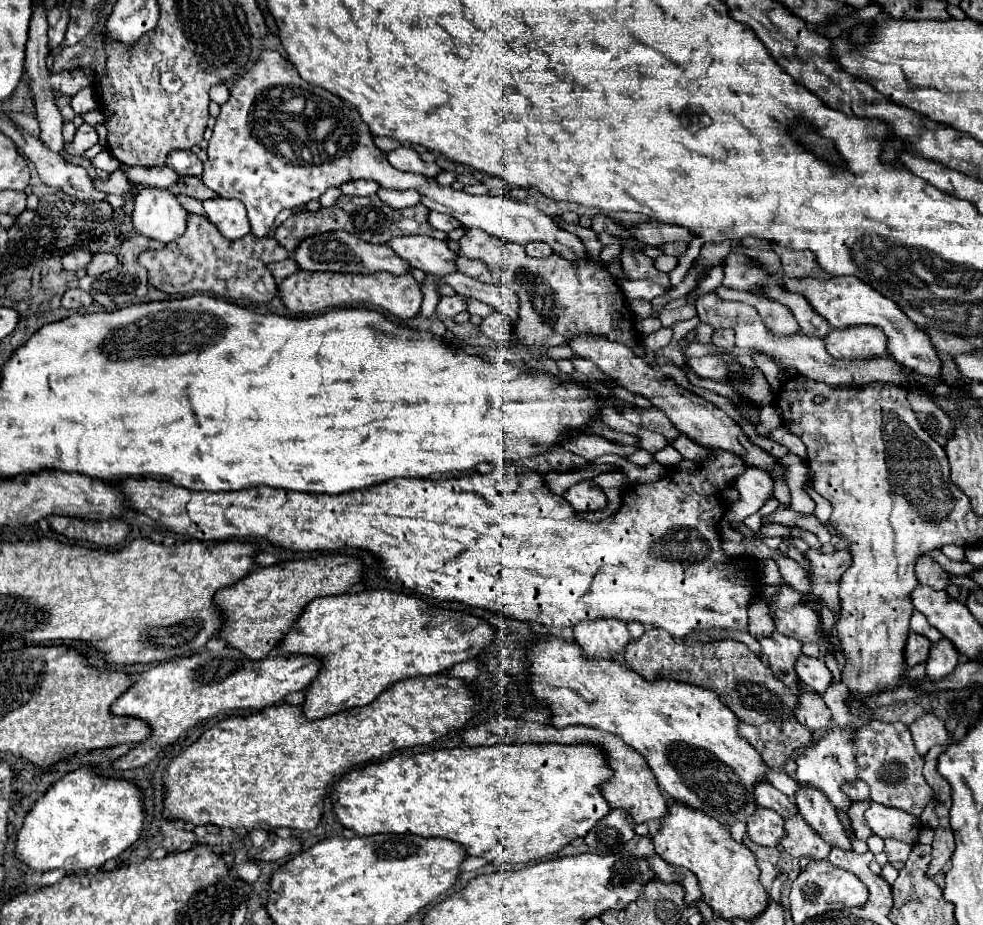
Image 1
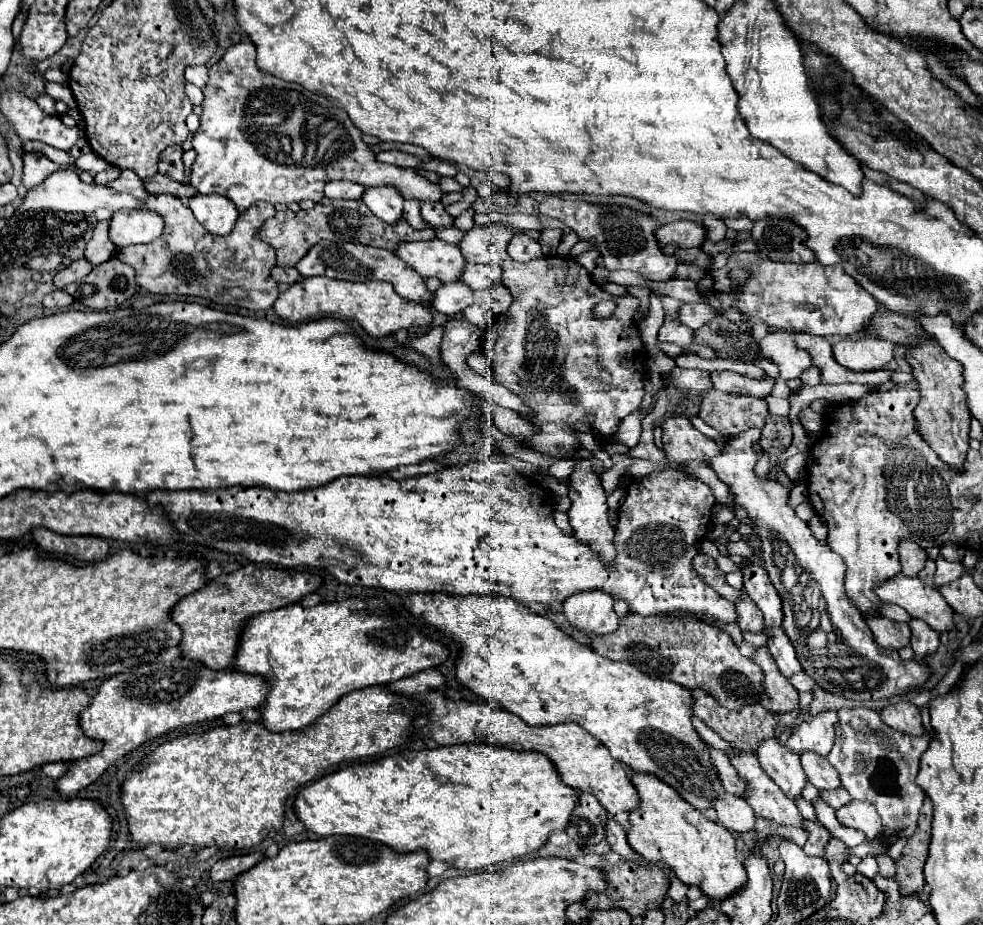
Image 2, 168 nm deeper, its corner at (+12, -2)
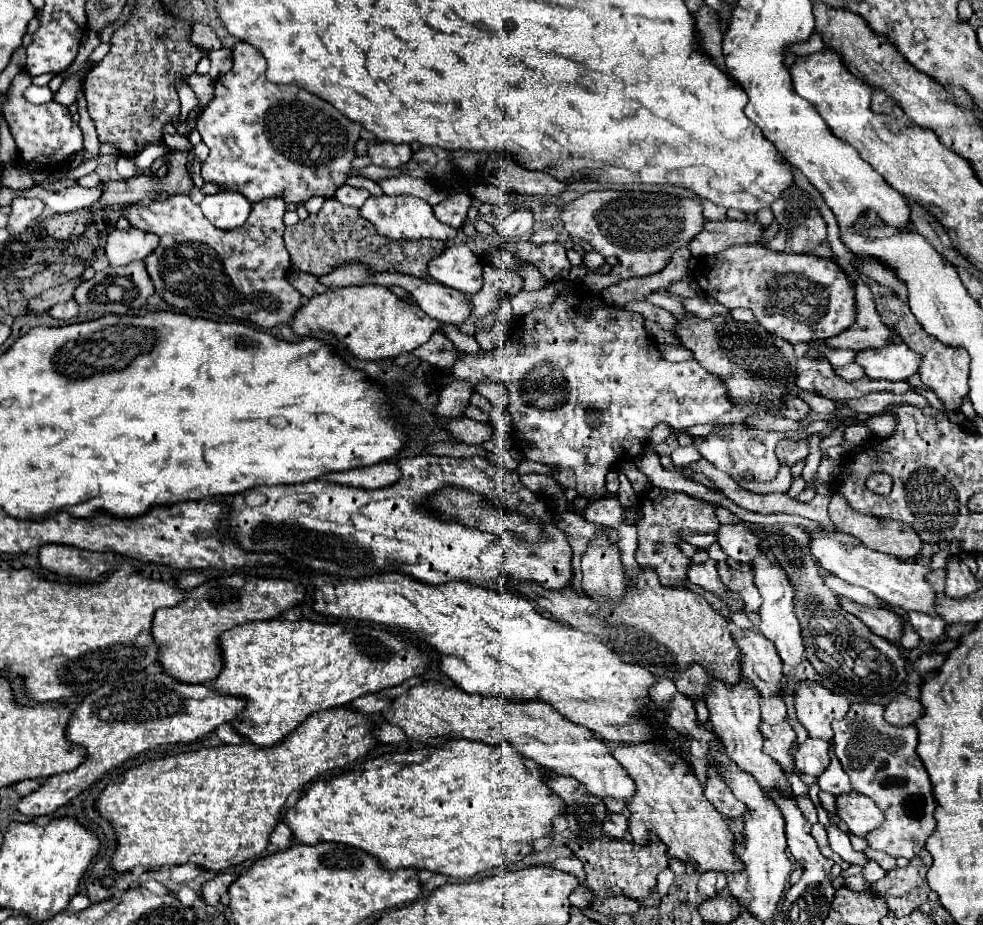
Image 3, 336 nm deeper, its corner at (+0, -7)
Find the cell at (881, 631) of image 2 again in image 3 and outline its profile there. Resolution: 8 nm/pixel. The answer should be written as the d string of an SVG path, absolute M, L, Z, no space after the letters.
M839 596L839 606L857 616L873 634L889 640L889 642L897 642L901 638L901 618L885 608L871 608L871 606L863 606L857 604L853 600L847 600L843 596Z

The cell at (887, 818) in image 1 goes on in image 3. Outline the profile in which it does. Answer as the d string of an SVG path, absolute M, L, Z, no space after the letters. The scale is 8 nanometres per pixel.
M847 792L847 794L837 796L835 808L837 808L837 816L841 818L841 822L845 822L849 830L857 836L865 836L867 832L881 826L881 820L885 820L885 816L881 816L873 800L857 792Z

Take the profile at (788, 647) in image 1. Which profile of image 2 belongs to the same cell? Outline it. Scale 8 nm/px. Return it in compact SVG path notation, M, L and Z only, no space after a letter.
M745 595L739 603L737 603L737 623L741 627L741 631L747 633L763 633L765 623L763 623L763 615L761 611L757 611L757 605Z

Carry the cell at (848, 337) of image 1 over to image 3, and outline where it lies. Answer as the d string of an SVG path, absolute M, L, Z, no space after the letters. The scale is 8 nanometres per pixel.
M895 342L873 350L863 350L855 362L865 368L865 374L871 380L907 380L917 374L923 356L913 352L907 344Z

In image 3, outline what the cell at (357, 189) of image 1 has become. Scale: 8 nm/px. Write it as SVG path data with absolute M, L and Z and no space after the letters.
M343 184L343 186L335 192L335 198L337 198L341 204L353 206L353 208L361 208L369 196L371 196L371 194L369 194L367 190L357 190L357 188L351 188L351 186L347 186L347 184Z

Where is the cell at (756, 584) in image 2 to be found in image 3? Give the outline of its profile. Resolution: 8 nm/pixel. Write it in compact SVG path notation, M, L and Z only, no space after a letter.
M721 524L717 528L717 542L729 558L741 564L751 564L753 556L761 552L761 542L757 540L757 536L753 538L749 528L745 528L743 524Z

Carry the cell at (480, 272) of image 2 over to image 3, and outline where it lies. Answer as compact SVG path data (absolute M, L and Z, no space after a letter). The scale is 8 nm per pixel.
M508 272L502 280L502 291L507 295L515 295L523 290L523 278L516 272Z

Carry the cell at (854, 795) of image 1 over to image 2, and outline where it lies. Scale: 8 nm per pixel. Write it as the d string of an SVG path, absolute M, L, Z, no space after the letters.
M801 755L801 767L807 773L809 783L817 789L841 789L841 779L837 771L827 763L827 759L817 759L817 755Z

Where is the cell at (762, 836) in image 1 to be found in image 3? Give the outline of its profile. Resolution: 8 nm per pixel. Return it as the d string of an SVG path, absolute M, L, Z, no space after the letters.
M709 774L709 780L705 784L703 796L725 816L725 818L741 818L745 814L745 804L741 804L727 788L721 784L719 776Z

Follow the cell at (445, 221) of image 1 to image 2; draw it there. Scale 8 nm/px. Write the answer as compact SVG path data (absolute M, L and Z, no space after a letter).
M423 203L421 217L431 229L441 229L441 227L453 225L453 217L445 211L445 207L441 203Z

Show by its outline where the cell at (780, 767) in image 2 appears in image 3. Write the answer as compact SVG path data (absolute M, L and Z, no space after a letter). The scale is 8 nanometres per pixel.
M787 720L779 722L779 724L767 724L761 722L759 724L759 732L763 734L765 742L763 742L763 750L785 768L785 772L793 772L793 756L791 756L791 746L795 742L795 732L791 728L791 724Z

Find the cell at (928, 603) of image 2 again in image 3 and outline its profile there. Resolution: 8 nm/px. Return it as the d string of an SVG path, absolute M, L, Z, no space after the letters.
M821 528L817 532L807 532L807 534L809 534L807 546L809 546L813 560L817 560L823 568L831 570L835 576L843 578L849 584L863 586L869 592L873 592L875 596L879 596L881 600L885 600L893 606L899 606L903 610L921 610L921 612L937 614L933 610L935 592L933 592L931 584L925 580L925 574L929 572L929 568L925 568L917 562L903 562L897 556L865 548L865 544L861 540L857 540L855 536L845 534L845 532Z

